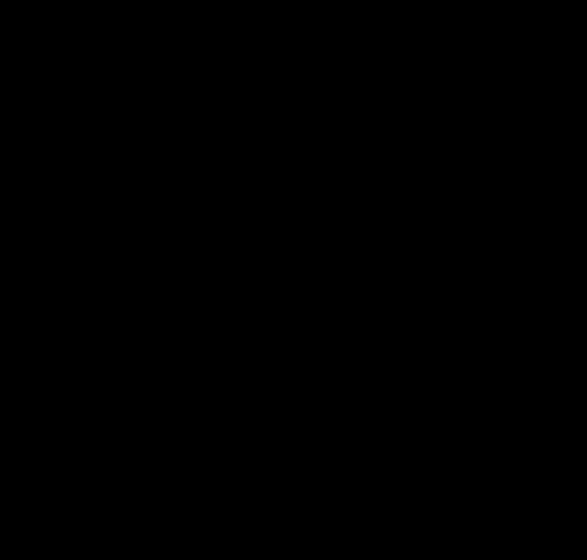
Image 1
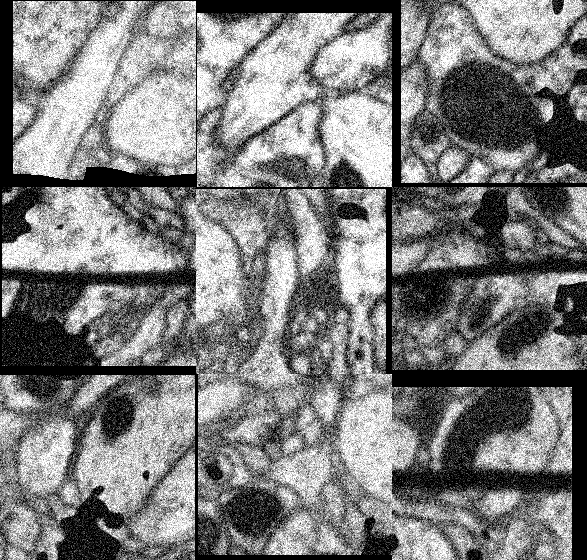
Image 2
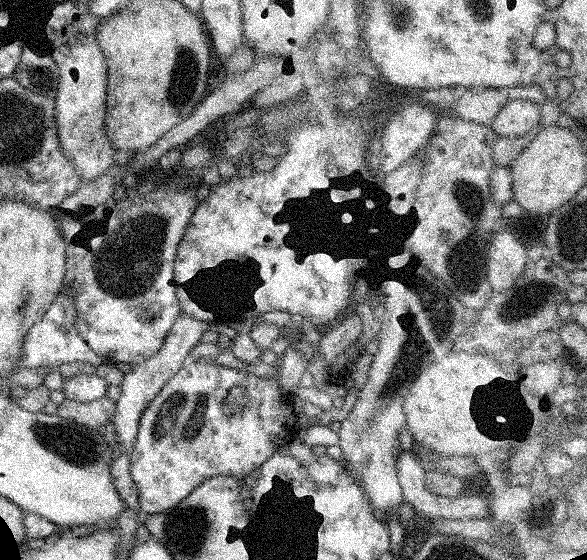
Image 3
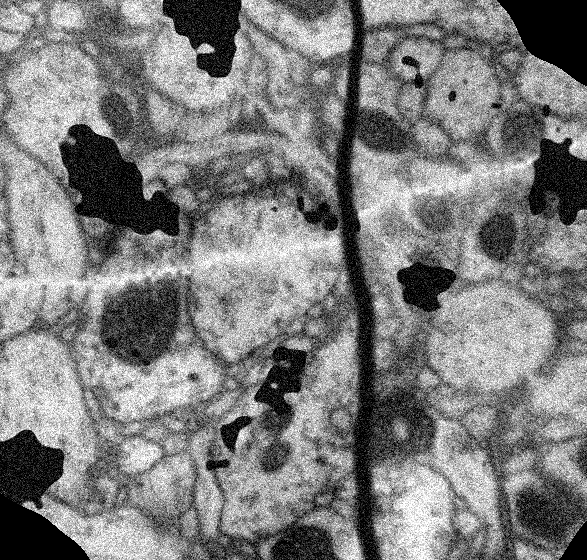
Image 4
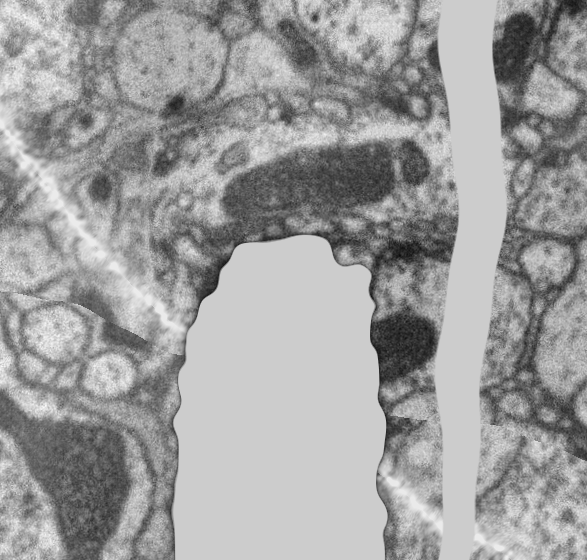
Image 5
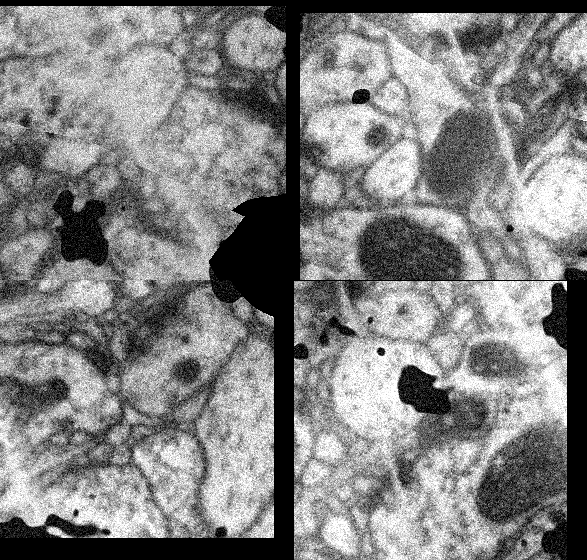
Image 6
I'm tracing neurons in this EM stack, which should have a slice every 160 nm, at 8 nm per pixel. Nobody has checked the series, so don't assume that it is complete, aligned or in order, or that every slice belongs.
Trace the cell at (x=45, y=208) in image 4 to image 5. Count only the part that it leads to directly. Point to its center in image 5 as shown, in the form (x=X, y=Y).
(x=434, y=459)

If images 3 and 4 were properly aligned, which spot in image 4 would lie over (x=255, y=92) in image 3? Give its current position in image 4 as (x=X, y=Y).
(x=198, y=121)

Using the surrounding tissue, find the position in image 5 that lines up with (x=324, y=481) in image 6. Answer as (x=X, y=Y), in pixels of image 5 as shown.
(x=88, y=139)

